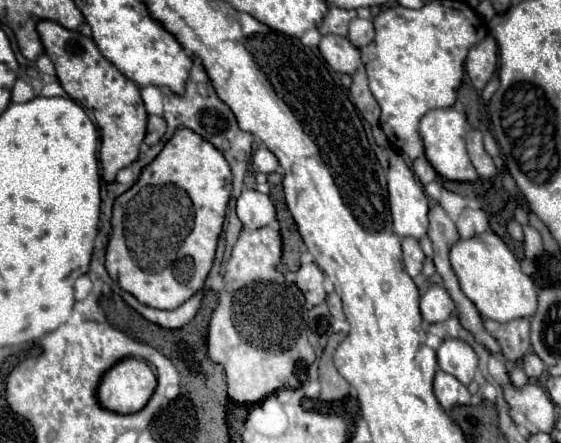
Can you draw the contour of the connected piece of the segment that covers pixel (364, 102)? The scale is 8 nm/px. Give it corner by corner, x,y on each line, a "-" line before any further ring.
358,68
358,70
352,74
350,94
352,94
352,102
354,102
356,108
362,112
362,116
366,118
366,122
368,122
370,126
378,126
380,106
376,104
372,92
370,92
370,88
368,88
368,80
366,80
364,68

